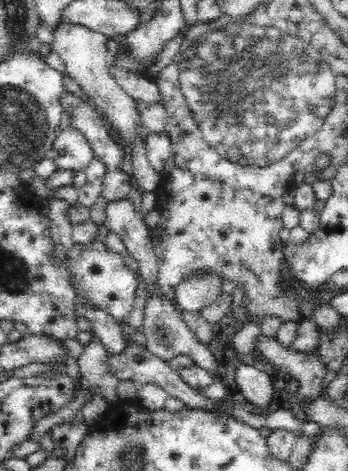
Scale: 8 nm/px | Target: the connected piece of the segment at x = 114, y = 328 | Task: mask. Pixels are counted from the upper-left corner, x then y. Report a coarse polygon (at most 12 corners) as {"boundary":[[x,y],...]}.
{"boundary":[[82,306],[78,317],[92,324],[92,331],[110,355],[126,346],[125,334],[111,314]]}

